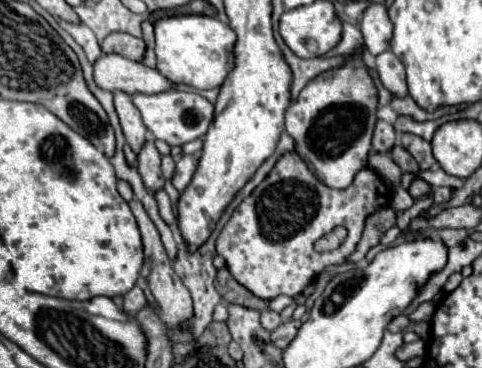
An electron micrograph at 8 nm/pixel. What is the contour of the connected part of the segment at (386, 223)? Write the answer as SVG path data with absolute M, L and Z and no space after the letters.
M385 207L385 209L377 209L373 215L369 215L369 217L367 217L367 223L365 223L363 237L361 237L355 253L353 253L347 261L349 261L349 263L359 263L359 261L365 257L365 253L367 253L373 245L379 243L381 235L395 225L395 221L397 221L395 211L389 211L387 207Z

